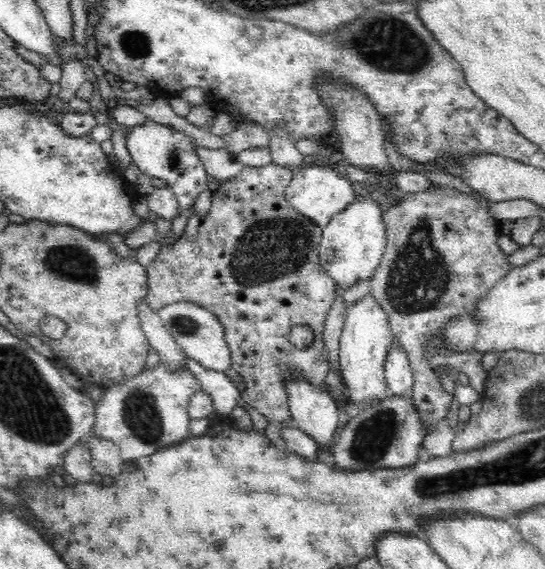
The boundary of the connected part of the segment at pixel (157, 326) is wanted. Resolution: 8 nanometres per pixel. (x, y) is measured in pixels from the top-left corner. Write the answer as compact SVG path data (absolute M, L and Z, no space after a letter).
M145 299L139 301L137 310L150 348L160 354L160 363L166 364L170 370L183 370L188 356L179 349L179 345L165 328L158 312L150 307Z

